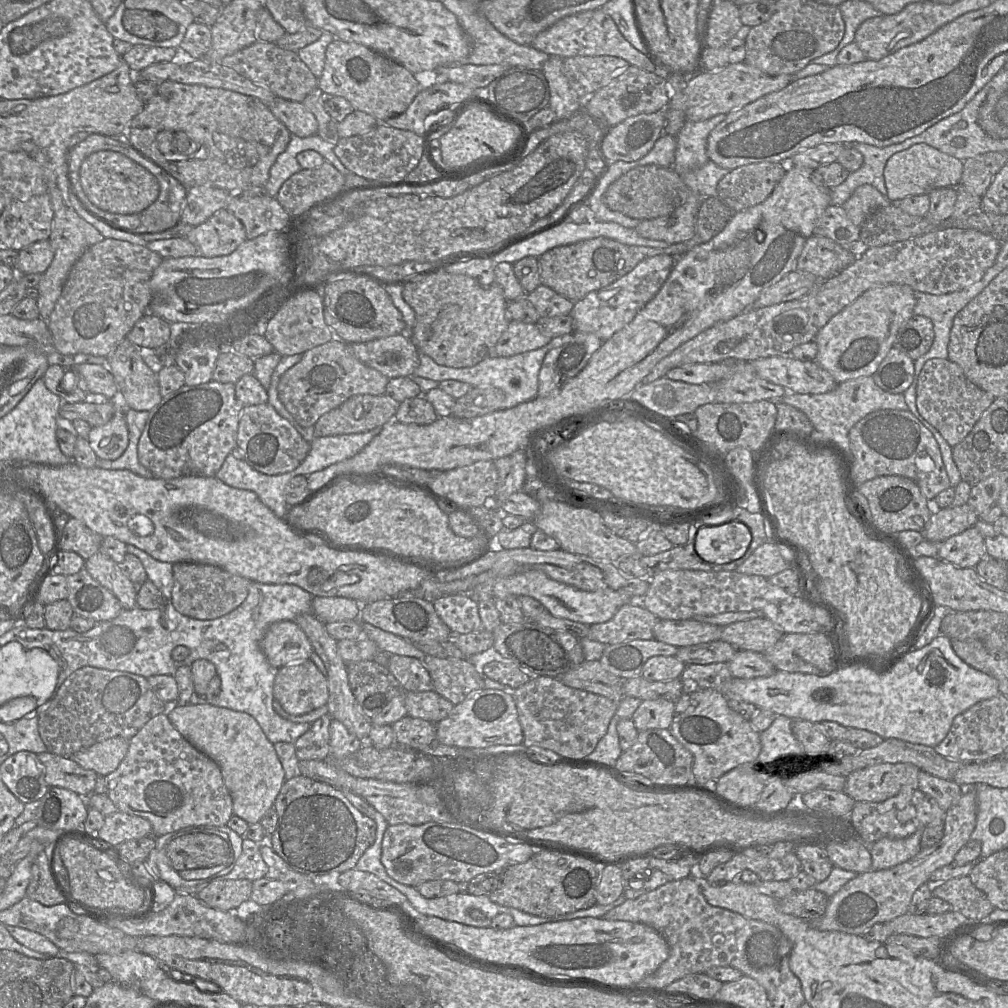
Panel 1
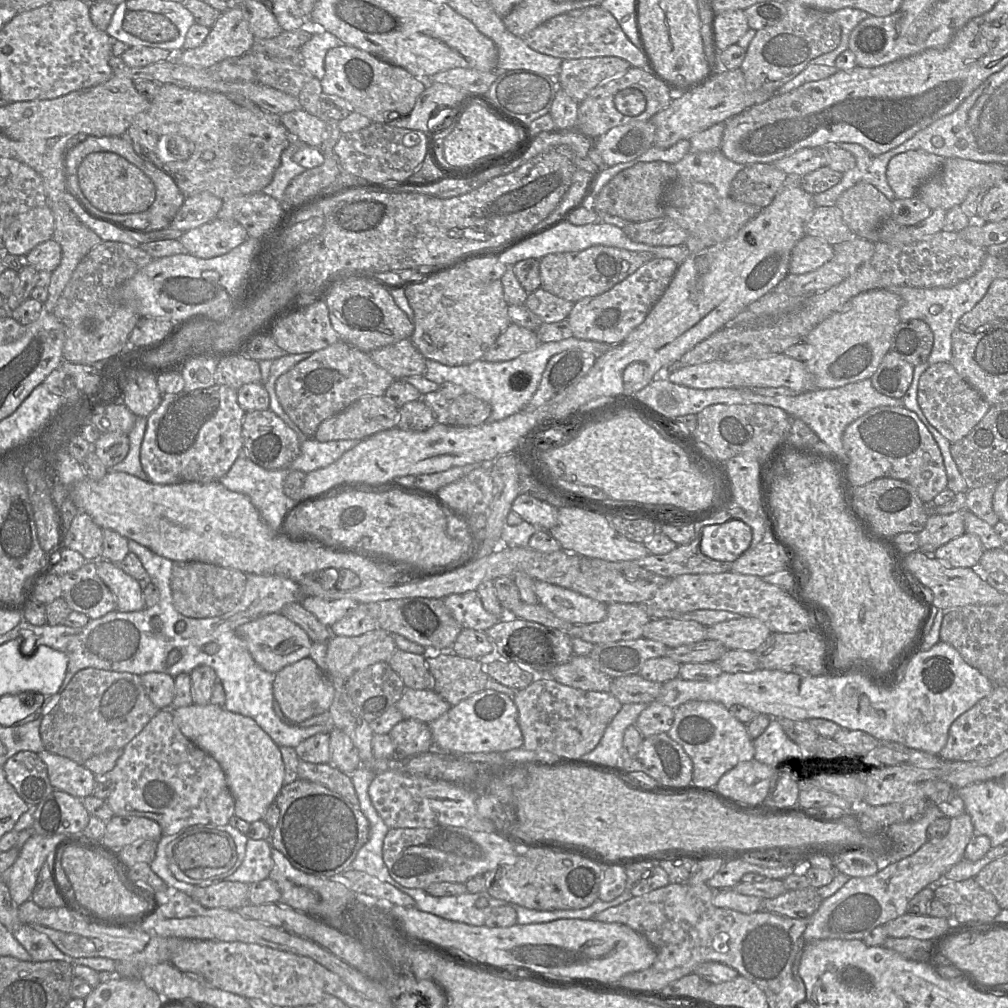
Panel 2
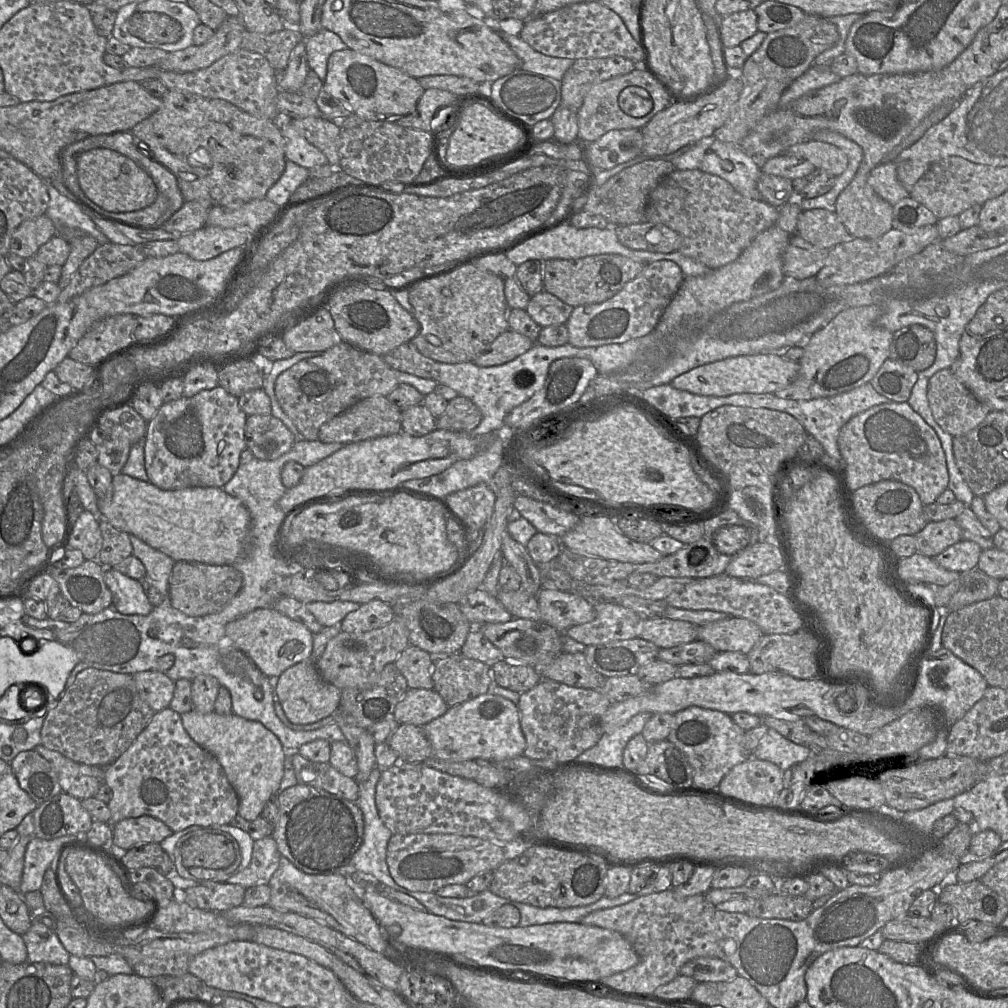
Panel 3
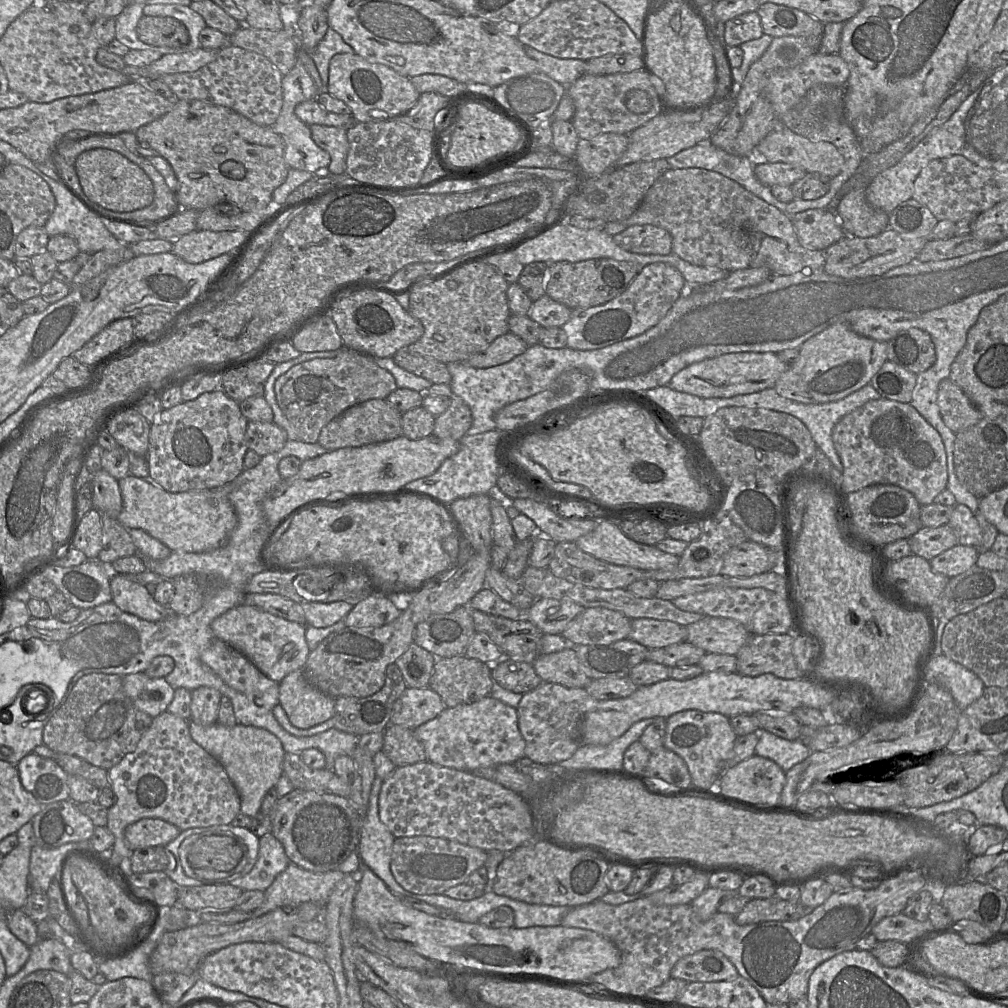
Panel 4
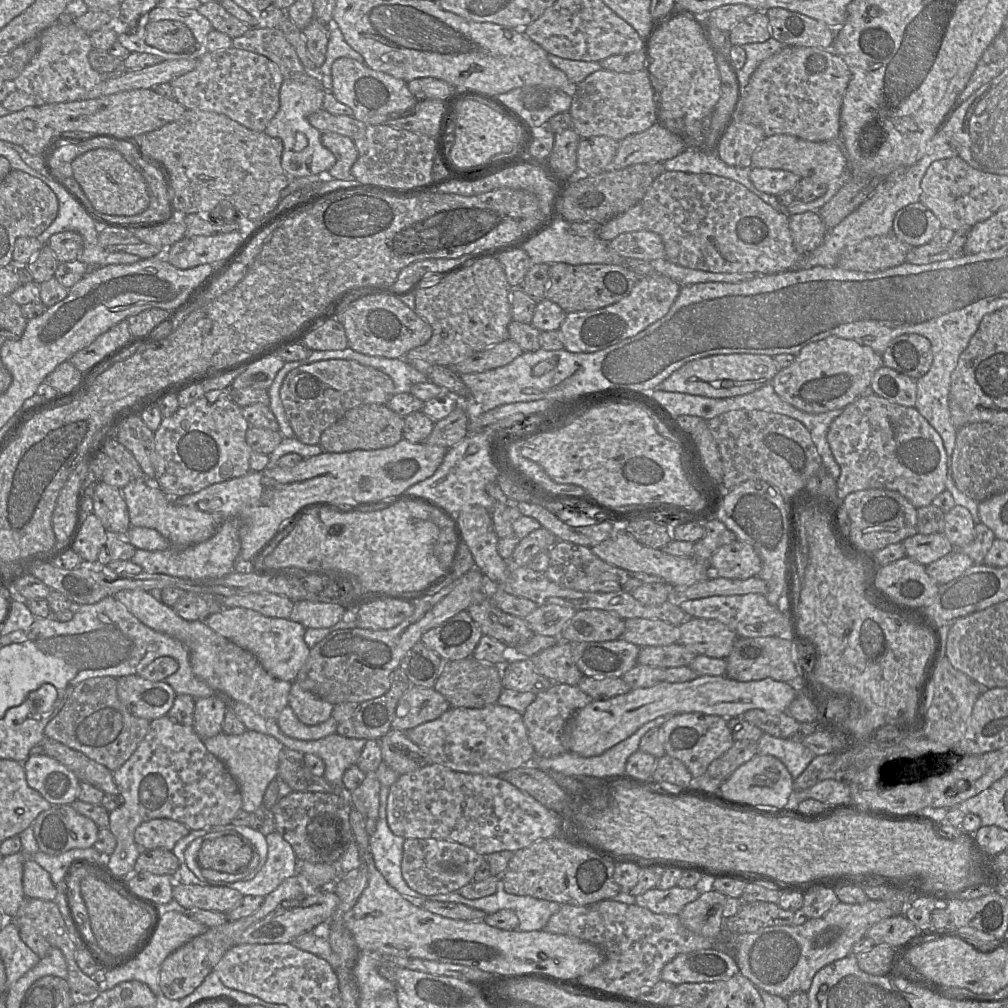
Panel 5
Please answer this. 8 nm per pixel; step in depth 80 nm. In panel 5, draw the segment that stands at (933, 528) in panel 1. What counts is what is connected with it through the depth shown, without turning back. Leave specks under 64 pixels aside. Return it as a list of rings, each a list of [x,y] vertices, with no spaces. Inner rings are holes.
[[[942,532],[933,534],[916,533],[902,541],[906,556],[927,566],[953,550],[953,545]]]

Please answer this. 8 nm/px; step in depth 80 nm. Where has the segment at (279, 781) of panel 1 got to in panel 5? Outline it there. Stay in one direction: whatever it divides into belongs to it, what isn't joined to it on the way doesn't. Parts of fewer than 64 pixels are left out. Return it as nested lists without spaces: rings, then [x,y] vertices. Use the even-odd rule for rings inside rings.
[[[246,730],[240,735],[221,732],[203,739],[205,747],[221,760],[239,784],[242,795],[242,809],[254,813],[263,804],[264,793],[271,781],[278,778],[279,756],[284,746],[275,737]]]

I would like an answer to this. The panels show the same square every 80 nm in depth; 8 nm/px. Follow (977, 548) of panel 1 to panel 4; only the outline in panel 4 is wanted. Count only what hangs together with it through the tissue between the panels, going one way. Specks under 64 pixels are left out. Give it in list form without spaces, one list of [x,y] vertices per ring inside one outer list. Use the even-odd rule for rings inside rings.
[[[957,544],[930,560],[930,565],[934,572],[953,578],[975,565],[978,555],[976,547]]]

